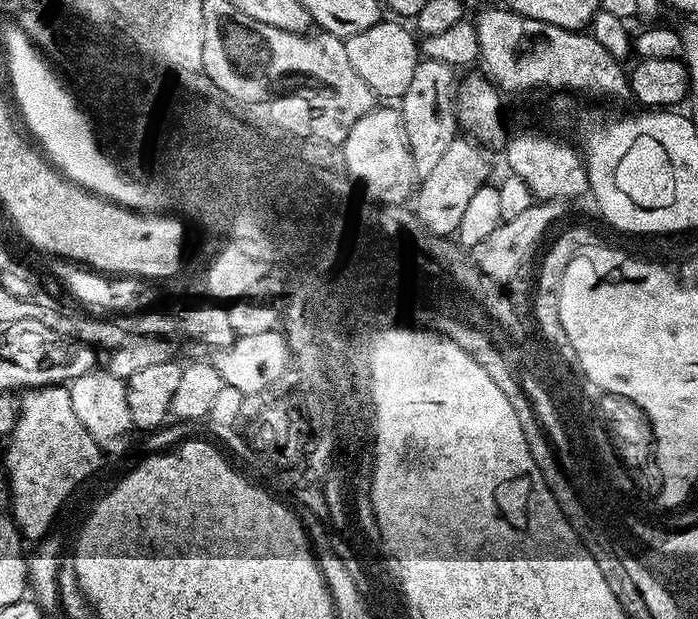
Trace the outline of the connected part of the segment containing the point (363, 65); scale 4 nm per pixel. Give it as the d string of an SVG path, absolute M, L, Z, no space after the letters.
M385 18L379 24L370 26L370 30L362 30L344 40L346 54L350 54L350 62L380 98L404 96L414 79L415 68L422 61L422 54L415 38L402 25L395 24L400 22L391 19Z

